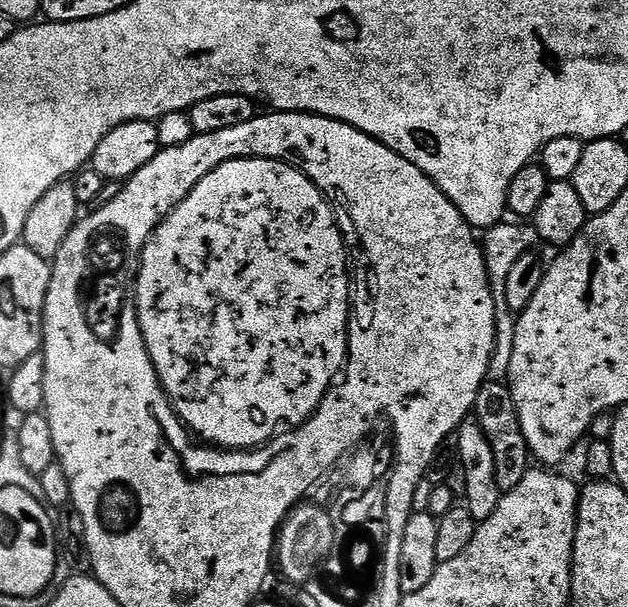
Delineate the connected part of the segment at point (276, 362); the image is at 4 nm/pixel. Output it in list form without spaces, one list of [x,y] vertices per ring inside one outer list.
[[[256,158],[232,160],[231,162],[223,162],[223,166],[211,170],[211,174],[207,174],[207,178],[203,178],[203,182],[199,182],[199,186],[195,186],[195,190],[191,190],[191,194],[187,194],[187,198],[183,198],[183,202],[179,202],[179,206],[175,206],[175,210],[171,210],[171,214],[151,233],[149,241],[146,242],[145,247],[141,249],[140,267],[136,275],[137,314],[135,319],[139,322],[139,326],[141,327],[141,338],[147,346],[149,357],[157,371],[157,377],[161,379],[161,387],[165,389],[165,395],[169,397],[173,411],[176,412],[177,417],[181,419],[181,423],[185,425],[186,429],[188,429],[198,441],[204,442],[206,445],[218,450],[252,450],[261,447],[262,444],[269,443],[270,440],[274,440],[277,436],[293,432],[299,426],[303,426],[306,420],[315,414],[319,402],[323,402],[323,398],[329,393],[329,389],[334,387],[335,381],[342,375],[349,354],[350,291],[351,272],[347,267],[347,245],[345,237],[341,235],[341,227],[337,225],[337,218],[333,208],[330,206],[328,200],[325,199],[323,193],[321,193],[300,170],[294,168],[291,164],[283,163],[282,160],[258,160]]]

